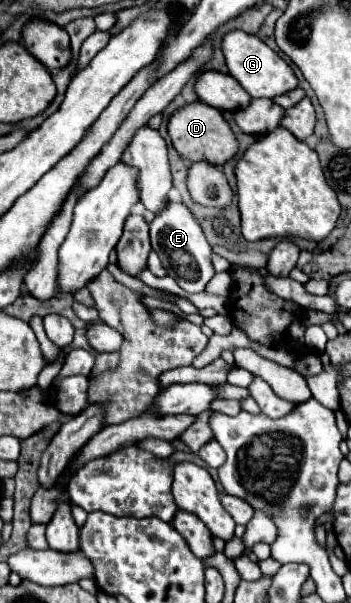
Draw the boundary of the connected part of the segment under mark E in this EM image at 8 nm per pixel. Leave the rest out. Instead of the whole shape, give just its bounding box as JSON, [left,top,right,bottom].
[150,202,216,292]

